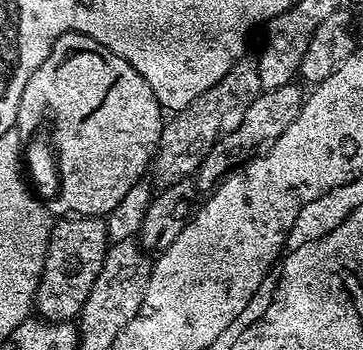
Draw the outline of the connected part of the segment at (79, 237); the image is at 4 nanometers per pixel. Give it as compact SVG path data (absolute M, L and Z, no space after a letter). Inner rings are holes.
M66 216L49 230L47 255L37 288L35 309L46 321L68 321L80 318L83 303L95 287L95 279L103 267L105 253L111 244L105 221L100 217Z

